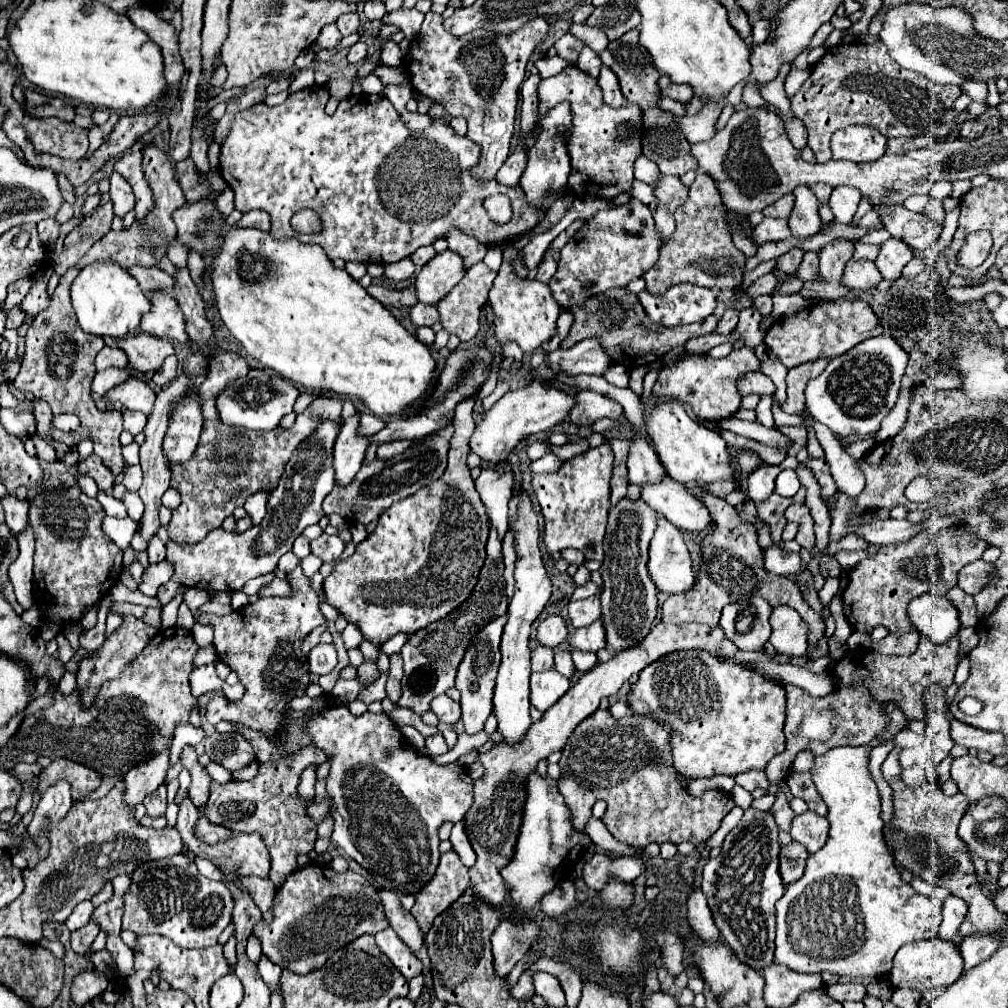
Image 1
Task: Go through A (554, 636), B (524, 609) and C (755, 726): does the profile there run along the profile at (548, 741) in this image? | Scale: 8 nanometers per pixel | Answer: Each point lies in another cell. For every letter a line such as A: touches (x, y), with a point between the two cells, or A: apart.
A: apart
B: touches (522, 740)
C: touches (677, 650)

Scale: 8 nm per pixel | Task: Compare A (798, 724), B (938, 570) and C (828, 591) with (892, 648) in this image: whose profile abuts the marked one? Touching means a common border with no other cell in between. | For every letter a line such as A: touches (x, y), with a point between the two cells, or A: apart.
A: touches (895, 655)
B: touches (900, 633)
C: apart

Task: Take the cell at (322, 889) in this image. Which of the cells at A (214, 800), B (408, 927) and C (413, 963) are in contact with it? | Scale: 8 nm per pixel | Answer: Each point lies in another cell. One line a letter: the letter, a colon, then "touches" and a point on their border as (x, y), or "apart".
A: touches (287, 876)
B: touches (382, 907)
C: touches (381, 930)

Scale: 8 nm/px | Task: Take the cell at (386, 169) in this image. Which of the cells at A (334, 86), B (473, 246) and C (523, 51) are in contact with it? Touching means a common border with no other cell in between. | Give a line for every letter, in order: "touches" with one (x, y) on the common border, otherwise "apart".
A: touches (328, 100)
B: touches (466, 233)
C: touches (477, 162)

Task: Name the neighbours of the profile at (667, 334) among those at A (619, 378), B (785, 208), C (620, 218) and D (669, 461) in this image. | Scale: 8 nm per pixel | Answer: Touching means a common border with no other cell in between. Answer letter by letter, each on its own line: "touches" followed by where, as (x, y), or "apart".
A: touches (620, 364)
B: apart
C: touches (596, 295)
D: apart

